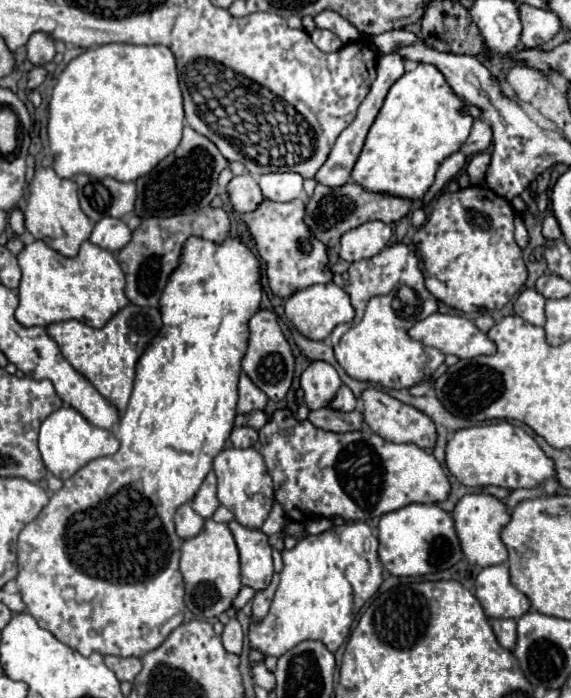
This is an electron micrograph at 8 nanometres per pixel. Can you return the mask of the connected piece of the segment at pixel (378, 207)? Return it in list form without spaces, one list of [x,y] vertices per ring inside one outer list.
[[[348,181],[340,187],[324,187],[324,185],[316,185],[312,197],[306,199],[306,215],[304,215],[304,223],[308,225],[308,229],[312,231],[312,235],[316,239],[320,239],[328,249],[340,243],[340,237],[354,229],[360,227],[366,221],[384,221],[384,223],[394,223],[398,219],[402,219],[406,213],[410,211],[410,201],[400,199],[400,197],[390,197],[390,195],[382,195],[382,193],[370,193],[366,189],[362,189],[358,183]]]

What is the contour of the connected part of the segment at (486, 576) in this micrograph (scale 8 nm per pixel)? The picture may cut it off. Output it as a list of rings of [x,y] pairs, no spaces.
[[[508,565],[484,567],[476,577],[476,597],[490,619],[520,619],[528,609],[530,601],[510,583]]]

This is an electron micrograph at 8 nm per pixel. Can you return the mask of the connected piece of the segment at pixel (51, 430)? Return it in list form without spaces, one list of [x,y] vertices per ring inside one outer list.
[[[60,407],[58,411],[54,411],[52,415],[48,415],[44,419],[44,423],[40,427],[38,445],[40,445],[40,453],[42,453],[42,459],[48,467],[48,471],[52,475],[60,477],[62,481],[70,479],[88,461],[106,457],[106,455],[114,455],[118,451],[118,439],[112,431],[94,427],[72,407]]]

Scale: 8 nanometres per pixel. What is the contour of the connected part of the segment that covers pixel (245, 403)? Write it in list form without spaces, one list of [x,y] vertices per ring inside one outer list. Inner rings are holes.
[[[240,375],[240,383],[238,383],[238,413],[250,413],[250,411],[264,411],[268,397],[264,395],[264,391],[260,391],[250,379],[248,375]]]

